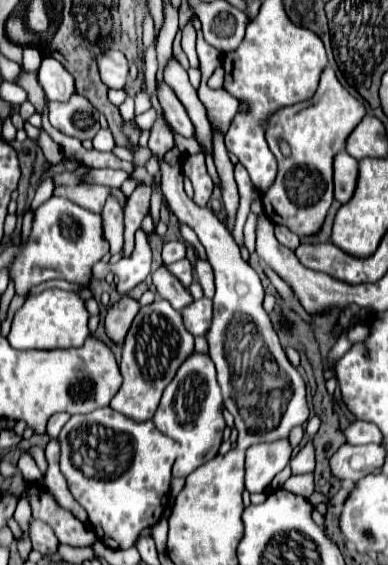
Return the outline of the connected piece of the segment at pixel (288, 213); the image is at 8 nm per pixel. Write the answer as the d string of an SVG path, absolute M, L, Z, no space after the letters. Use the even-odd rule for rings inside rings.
M328 66L322 70L318 88L310 100L280 108L278 112L270 114L270 118L266 118L266 142L278 162L276 180L268 192L264 192L264 198L268 198L272 204L272 208L264 208L264 212L272 222L290 228L300 238L320 232L328 208L334 200L334 154L344 150L350 130L358 126L364 114L364 104L348 94L348 90L338 82L334 70Z

